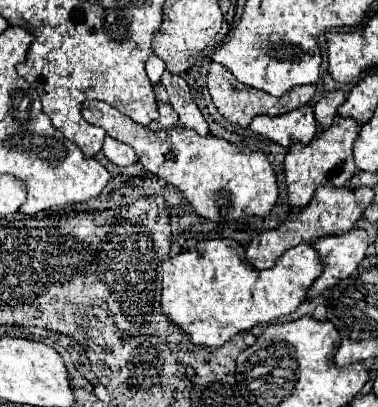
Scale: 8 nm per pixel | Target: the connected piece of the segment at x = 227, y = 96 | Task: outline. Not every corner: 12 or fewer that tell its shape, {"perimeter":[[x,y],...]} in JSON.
{"perimeter":[[209,64],[207,88],[217,110],[249,126],[257,114],[285,114],[309,104],[315,86],[281,98],[239,84],[225,66]]}

